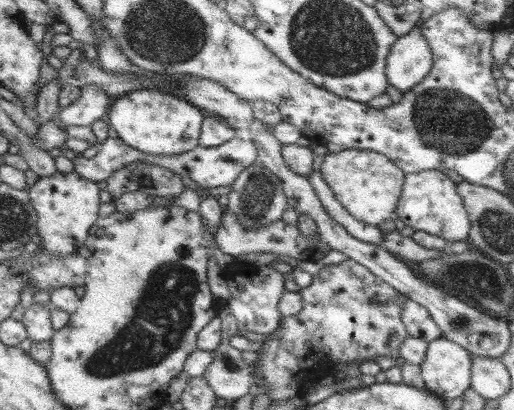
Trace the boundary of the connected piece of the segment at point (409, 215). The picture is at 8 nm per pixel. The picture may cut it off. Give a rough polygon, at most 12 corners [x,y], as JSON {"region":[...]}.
{"region":[[439,169],[404,174],[396,217],[452,243],[471,221]]}

